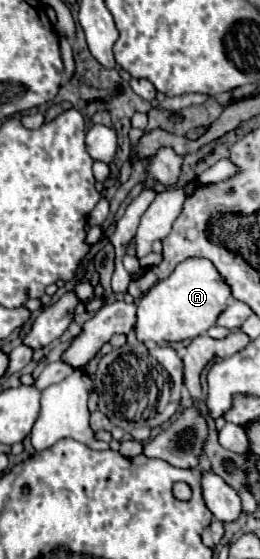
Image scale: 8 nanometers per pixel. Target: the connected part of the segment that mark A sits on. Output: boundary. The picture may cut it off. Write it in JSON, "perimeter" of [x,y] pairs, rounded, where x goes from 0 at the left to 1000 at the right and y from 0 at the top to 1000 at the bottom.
{"perimeter":[[[731,460],[700,467],[654,496],[608,503],[562,531],[531,538],[531,574],[523,599],[531,610],[592,614],[669,614],[708,606],[746,606],[831,581],[838,567],[862,560],[877,535],[892,531],[885,510],[831,485],[831,478],[777,460]]]}

